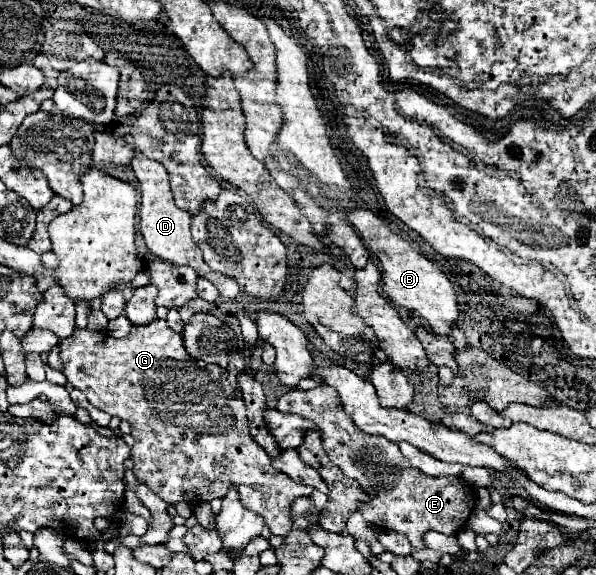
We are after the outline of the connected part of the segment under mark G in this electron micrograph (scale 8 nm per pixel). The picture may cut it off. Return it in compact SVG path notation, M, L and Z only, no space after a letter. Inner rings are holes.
M154 320L152 324L146 324L146 326L134 326L132 332L124 338L114 338L114 336L108 336L106 332L84 332L84 338L86 338L86 344L90 342L90 350L84 350L82 354L84 356L78 356L80 350L72 350L72 344L70 342L62 342L60 344L60 350L64 352L64 356L60 356L62 360L62 374L68 378L68 382L82 390L88 398L88 402L92 406L96 406L98 410L104 410L108 414L114 414L122 420L126 420L130 426L132 426L132 436L134 436L134 446L132 446L132 462L134 462L134 474L150 486L152 492L156 492L164 502L168 504L176 504L176 502L192 502L192 500L204 500L204 502L210 502L212 498L224 498L226 496L226 490L230 486L236 486L238 492L240 492L240 500L252 508L252 511L256 512L258 515L262 516L266 520L266 526L270 528L270 532L274 535L285 537L292 530L292 520L291 520L291 505L298 496L311 496L312 487L300 485L290 480L290 476L278 472L274 466L272 466L272 460L270 456L266 456L266 450L258 446L258 442L254 440L254 436L250 434L250 424L248 424L248 418L246 418L246 404L242 402L242 396L230 386L228 382L228 370L216 366L216 364L206 364L202 360L194 360L190 354L186 354L186 346L184 346L184 340L178 332L174 332L166 320ZM94 334L98 334L98 354L94 352Z

